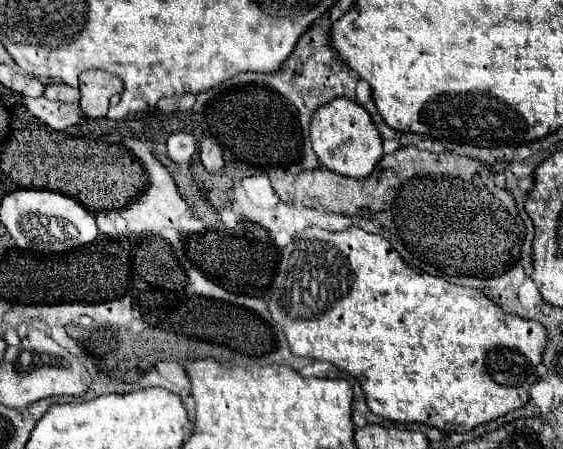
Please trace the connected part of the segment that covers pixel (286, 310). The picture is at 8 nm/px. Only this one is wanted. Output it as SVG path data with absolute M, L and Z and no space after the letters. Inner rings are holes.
M313 225L305 231L301 231L293 243L289 243L279 253L275 253L275 261L271 263L271 267L273 267L271 273L275 273L277 281L273 281L273 289L271 289L273 297L269 299L267 307L269 307L269 313L273 315L273 319L281 325L291 353L297 357L309 357L315 361L329 361L337 369L355 377L361 383L367 407L371 409L373 415L381 415L385 419L401 421L401 423L423 423L423 425L435 427L439 431L453 433L453 431L465 431L465 429L471 431L473 427L493 421L501 415L507 415L509 411L515 411L529 401L527 391L537 381L535 365L541 363L541 351L547 343L545 327L537 321L525 321L517 315L501 313L501 309L491 299L487 299L485 293L479 289L453 285L441 277L415 271L401 259L401 255L391 247L391 243L385 241L381 235L367 233L359 227L349 227L345 231L331 233L327 229Z

